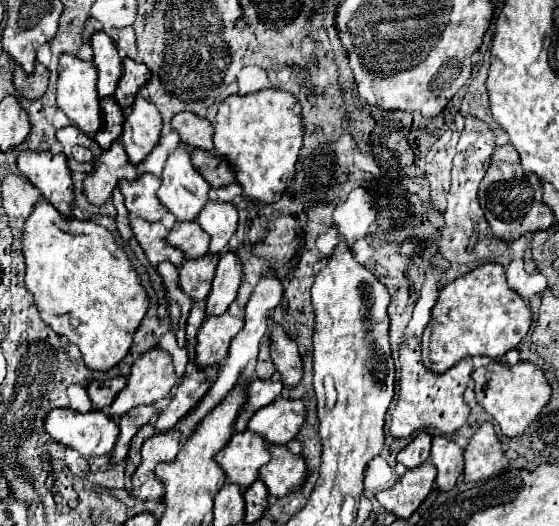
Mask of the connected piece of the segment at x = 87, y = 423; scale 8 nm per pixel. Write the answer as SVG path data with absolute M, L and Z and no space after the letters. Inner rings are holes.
M54 409L44 419L46 433L60 445L76 449L82 457L96 457L96 455L110 455L116 437L118 437L118 423L104 415L104 411L88 411L78 413L74 409Z

